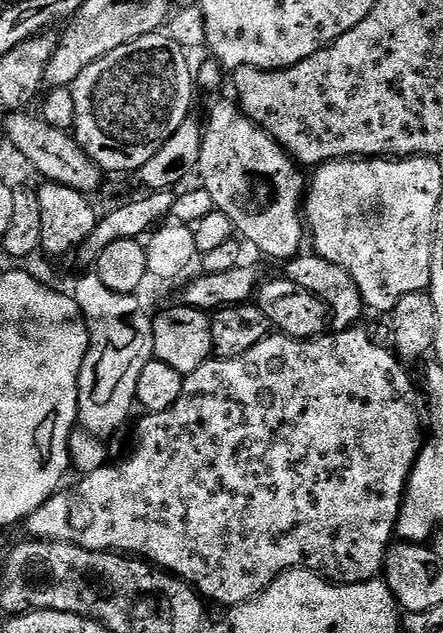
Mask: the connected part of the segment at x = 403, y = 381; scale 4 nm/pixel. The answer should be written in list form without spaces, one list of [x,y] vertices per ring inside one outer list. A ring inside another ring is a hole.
[[[360,327],[341,329],[327,335],[309,337],[307,341],[285,337],[276,331],[262,338],[242,355],[209,359],[202,363],[198,371],[185,376],[182,395],[178,395],[174,407],[141,416],[140,426],[136,429],[136,450],[129,457],[122,458],[117,465],[107,463],[92,474],[81,476],[80,482],[73,489],[61,488],[59,493],[38,507],[38,511],[27,517],[27,536],[32,539],[65,541],[99,553],[111,551],[121,555],[135,555],[179,577],[181,581],[187,581],[201,598],[209,602],[217,601],[227,607],[235,607],[257,597],[275,577],[289,569],[308,569],[338,585],[377,580],[384,567],[384,556],[394,541],[396,520],[400,517],[400,505],[404,501],[404,491],[408,488],[408,476],[422,448],[422,409],[416,406],[416,389],[412,386],[412,377],[403,369],[405,366],[398,360],[397,354],[391,348],[383,349],[378,342],[371,341],[362,330]]]

